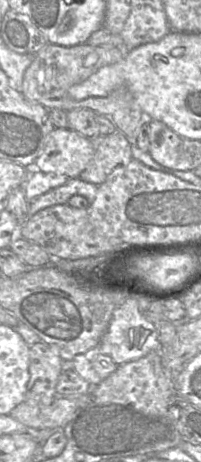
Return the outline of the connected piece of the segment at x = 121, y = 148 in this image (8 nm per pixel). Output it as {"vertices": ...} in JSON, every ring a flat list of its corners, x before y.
{"vertices":[[119,130,105,136,98,135,91,140,94,156,79,178,99,186,117,166,126,165,132,160,132,145]]}

